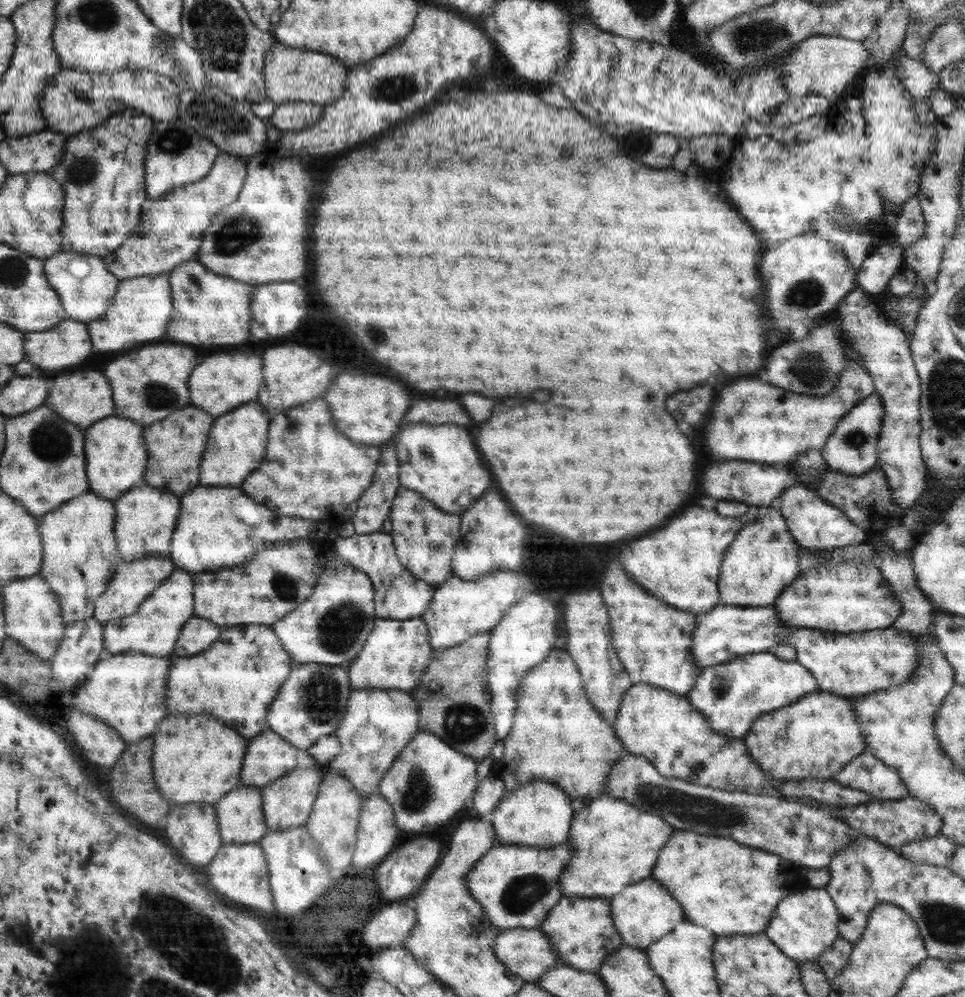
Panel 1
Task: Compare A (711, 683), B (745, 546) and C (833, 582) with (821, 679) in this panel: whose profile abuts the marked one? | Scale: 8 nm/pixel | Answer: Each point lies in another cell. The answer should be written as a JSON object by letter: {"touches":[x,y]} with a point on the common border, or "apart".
{"A":{"touches":[733,658]},"B":{"touches":[743,606]},"C":{"touches":[821,630]}}

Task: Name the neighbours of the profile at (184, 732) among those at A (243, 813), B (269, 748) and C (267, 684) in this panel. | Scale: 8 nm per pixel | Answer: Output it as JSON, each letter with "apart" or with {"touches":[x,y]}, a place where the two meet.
{"A":{"touches":[224,793]},"B":{"touches":[241,762]},"C":{"touches":[214,718]}}

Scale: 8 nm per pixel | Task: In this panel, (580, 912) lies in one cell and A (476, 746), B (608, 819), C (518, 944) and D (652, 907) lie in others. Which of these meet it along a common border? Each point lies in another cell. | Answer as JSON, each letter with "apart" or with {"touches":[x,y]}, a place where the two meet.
{"A":"apart","B":{"touches":[585,897]},"C":{"touches":[550,943]},"D":{"touches":[612,923]}}

